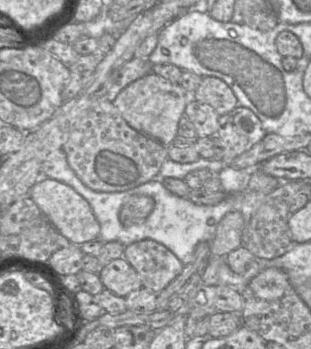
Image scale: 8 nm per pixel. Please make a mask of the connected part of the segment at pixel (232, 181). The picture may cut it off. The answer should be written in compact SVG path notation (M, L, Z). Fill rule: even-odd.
M62 149L51 152L41 167L41 177L55 179L72 187L90 205L100 225L98 240L102 243L120 242L125 247L141 240L149 239L166 246L187 265L199 243L211 241L221 219L232 211L239 211L239 200L250 180L251 169L238 169L226 165L216 176L221 181L221 191L228 196L216 205L199 205L185 197L167 190L160 178L155 178L138 187L121 192L100 192L87 187L75 174Z

